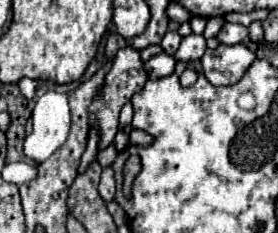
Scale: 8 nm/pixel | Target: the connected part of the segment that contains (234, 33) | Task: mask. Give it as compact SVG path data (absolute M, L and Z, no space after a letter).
M226 23L216 39L224 45L236 45L236 43L246 43L248 41L248 29L244 25L238 25L238 23Z

